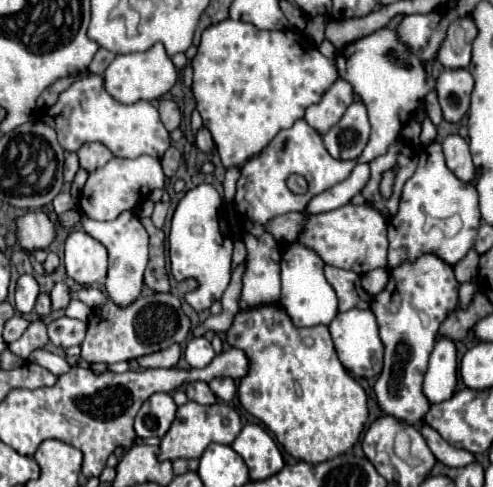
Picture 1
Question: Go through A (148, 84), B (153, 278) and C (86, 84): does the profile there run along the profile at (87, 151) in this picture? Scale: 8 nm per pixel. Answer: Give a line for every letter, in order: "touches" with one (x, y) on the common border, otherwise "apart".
A: apart
B: apart
C: touches (99, 142)

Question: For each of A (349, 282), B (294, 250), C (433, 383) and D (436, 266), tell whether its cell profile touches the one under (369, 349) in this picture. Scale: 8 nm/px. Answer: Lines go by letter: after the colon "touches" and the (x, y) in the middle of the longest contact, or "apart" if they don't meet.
A: touches (354, 308)
B: touches (333, 318)
C: apart
D: touches (380, 341)

